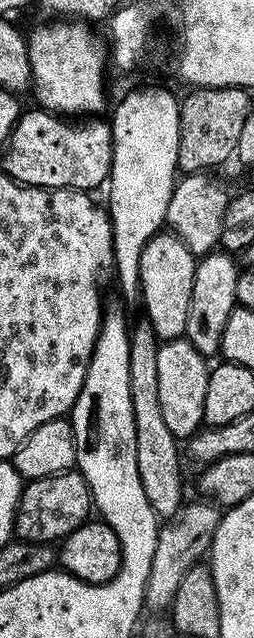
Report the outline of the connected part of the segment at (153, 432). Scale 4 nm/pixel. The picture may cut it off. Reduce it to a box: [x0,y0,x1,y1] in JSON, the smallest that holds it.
[129,317,185,517]

